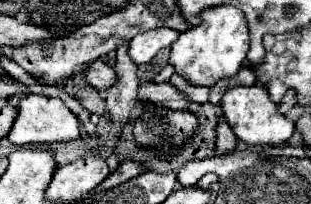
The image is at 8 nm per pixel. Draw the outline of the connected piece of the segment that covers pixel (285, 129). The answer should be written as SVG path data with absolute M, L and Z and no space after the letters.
M262 85L230 87L222 97L222 111L232 127L234 135L248 145L282 145L294 133L294 123L278 111L278 103L270 101L268 91Z

